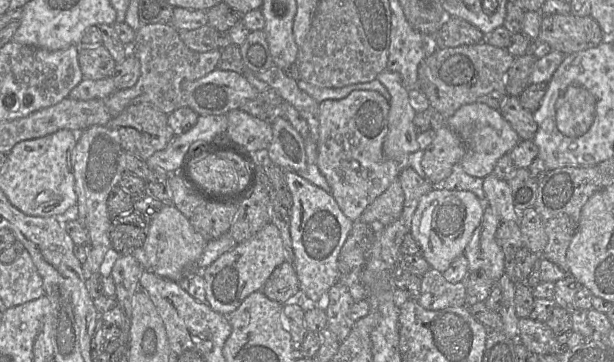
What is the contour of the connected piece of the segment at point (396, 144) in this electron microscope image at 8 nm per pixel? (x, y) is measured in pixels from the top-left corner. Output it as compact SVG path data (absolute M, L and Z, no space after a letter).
M388 69L379 73L376 79L385 86L390 94L388 133L382 145L383 154L386 158L396 162L406 161L411 153L420 150L413 122L416 112L410 105L408 89L403 86L400 75L397 72L392 72Z

